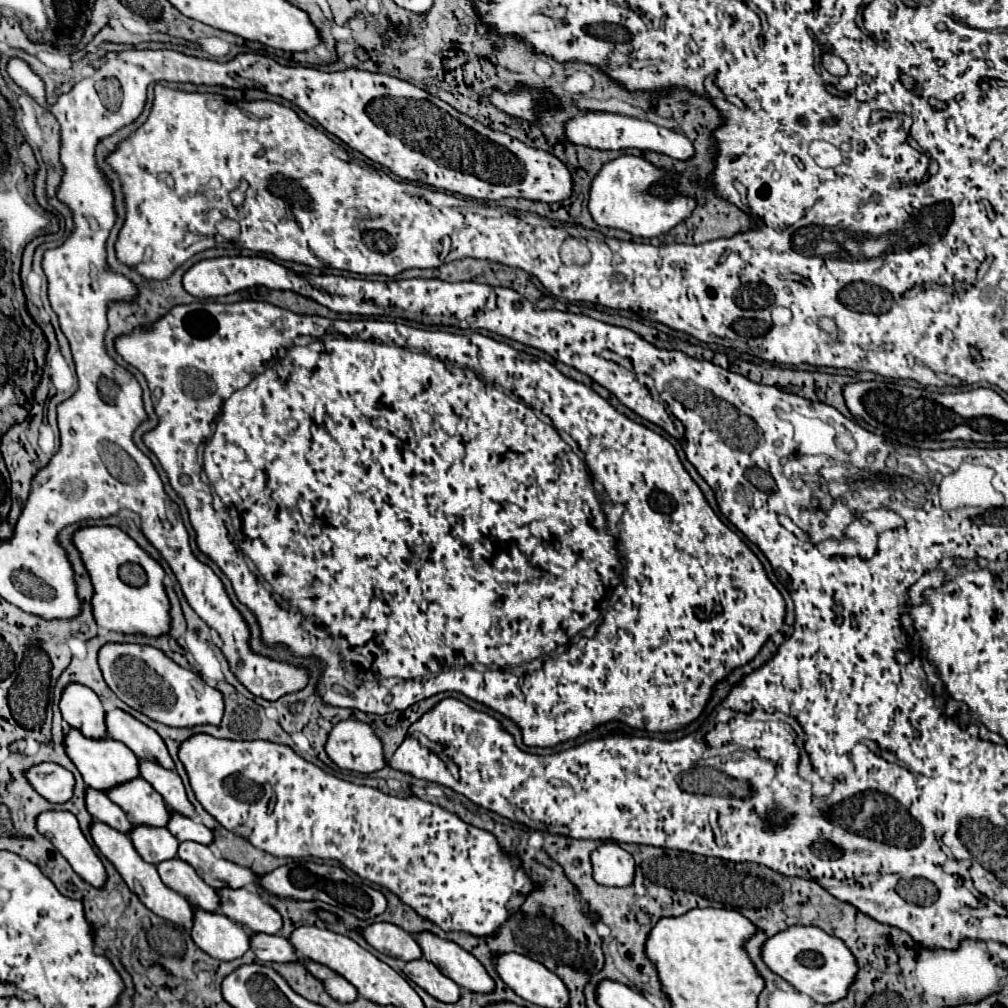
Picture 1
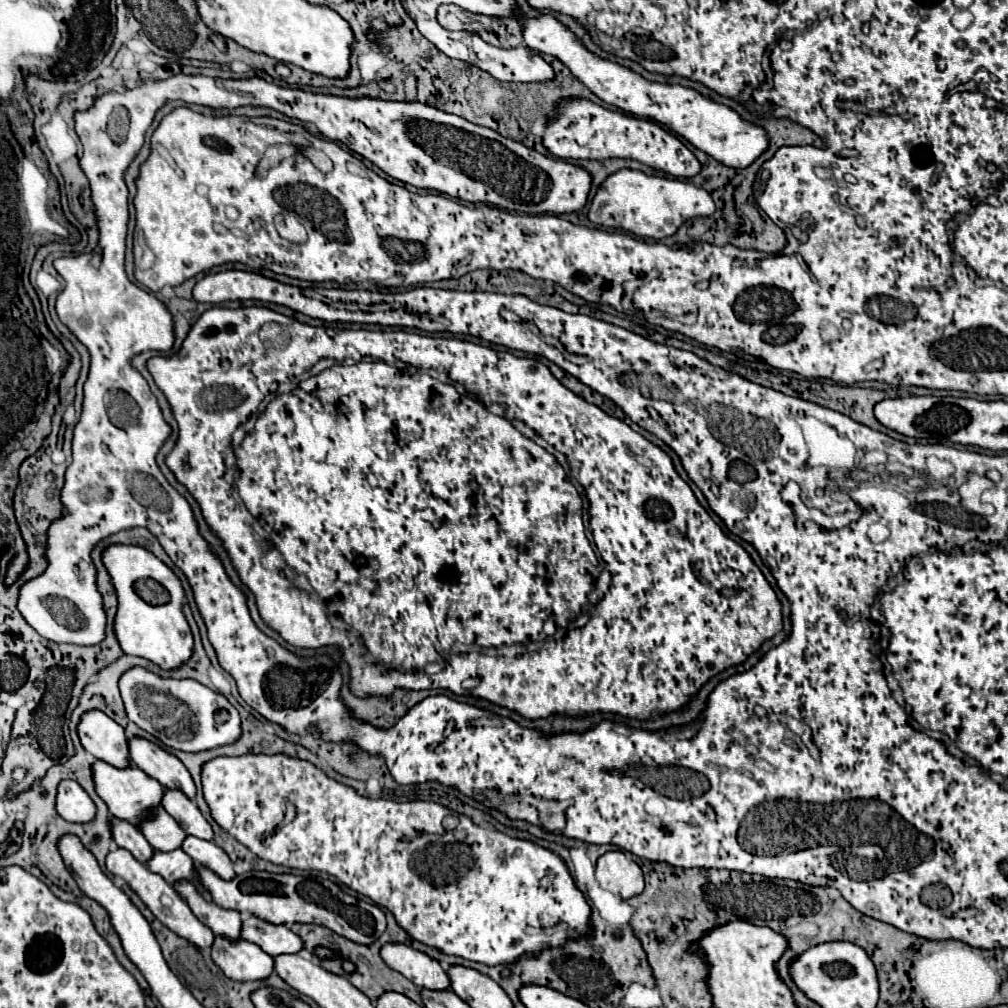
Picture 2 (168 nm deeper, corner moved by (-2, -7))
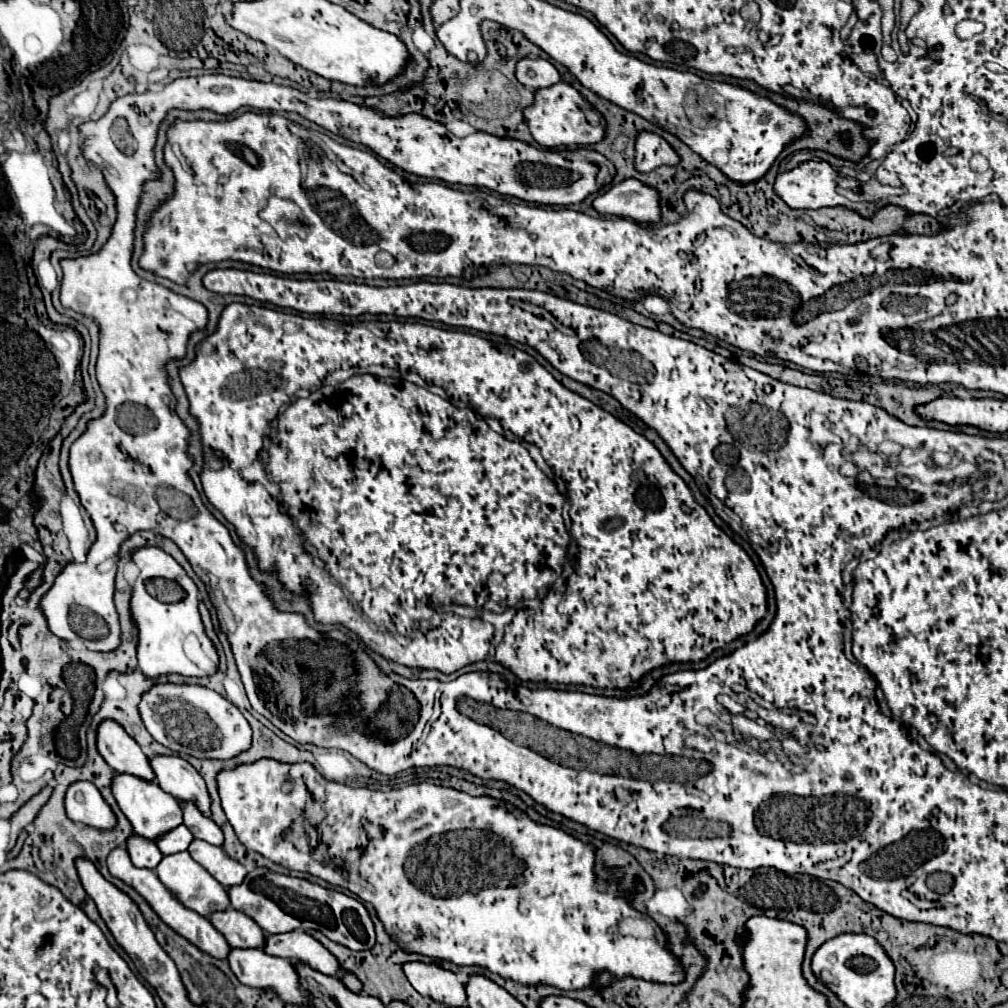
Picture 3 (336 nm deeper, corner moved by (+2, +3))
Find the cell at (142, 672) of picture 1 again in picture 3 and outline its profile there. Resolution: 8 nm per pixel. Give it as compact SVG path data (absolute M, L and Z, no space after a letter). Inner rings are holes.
M175 683L155 685L147 693L143 693L139 709L143 723L147 731L153 735L153 739L175 753L185 753L197 759L229 761L247 751L247 747L251 747L251 725L233 703L229 703L213 689Z

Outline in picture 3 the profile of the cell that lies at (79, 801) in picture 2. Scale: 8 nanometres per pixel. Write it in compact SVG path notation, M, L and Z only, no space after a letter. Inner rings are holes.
M79 781L67 789L65 797L67 817L75 823L95 827L99 831L111 831L117 827L117 817L93 783Z

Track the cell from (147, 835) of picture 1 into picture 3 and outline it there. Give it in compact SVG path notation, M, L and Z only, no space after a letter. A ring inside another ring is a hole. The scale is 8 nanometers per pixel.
M187 851L163 857L163 861L157 865L155 871L157 871L161 883L177 897L177 901L181 905L185 905L187 909L191 909L203 917L209 917L215 911L227 911L231 907L227 889L211 873L207 873L197 861L193 861L193 857Z

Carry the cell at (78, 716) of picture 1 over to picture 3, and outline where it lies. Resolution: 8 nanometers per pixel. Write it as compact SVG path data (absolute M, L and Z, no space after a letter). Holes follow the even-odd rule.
M115 721L99 725L99 753L117 771L135 775L143 781L155 781L149 759L143 749Z

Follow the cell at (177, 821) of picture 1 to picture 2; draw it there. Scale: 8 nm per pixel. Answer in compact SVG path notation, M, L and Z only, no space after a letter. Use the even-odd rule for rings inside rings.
M187 835L181 849L199 865L209 867L211 871L215 871L219 877L223 879L233 879L235 871L233 871L233 863L227 857L227 853L217 847L213 841L203 841L199 837L191 837Z

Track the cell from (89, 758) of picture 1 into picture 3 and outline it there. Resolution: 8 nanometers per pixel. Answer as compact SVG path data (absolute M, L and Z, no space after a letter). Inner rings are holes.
M117 775L113 779L113 795L115 795L121 811L131 821L133 831L151 843L155 843L159 839L159 835L165 835L167 831L171 831L183 823L181 803L175 797L171 797L169 793L165 793L157 783L149 783L139 777L133 777L133 775Z

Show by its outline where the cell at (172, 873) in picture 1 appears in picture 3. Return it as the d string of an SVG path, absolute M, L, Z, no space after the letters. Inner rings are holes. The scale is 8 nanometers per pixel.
M235 909L219 911L219 913L213 913L209 921L223 933L227 943L235 949L263 949L265 947L263 929L241 911L235 911Z

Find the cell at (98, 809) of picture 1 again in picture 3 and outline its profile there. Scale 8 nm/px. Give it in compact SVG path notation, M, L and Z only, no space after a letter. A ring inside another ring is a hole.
M135 835L129 837L129 855L135 867L145 867L145 869L155 869L159 865L159 859L163 859L161 851L157 849L155 843L147 843L147 839Z

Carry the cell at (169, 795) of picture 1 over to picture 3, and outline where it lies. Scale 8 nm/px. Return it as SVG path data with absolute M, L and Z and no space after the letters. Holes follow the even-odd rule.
M181 801L181 807L183 807L183 815L185 815L183 823L195 835L195 839L203 839L211 845L223 847L223 831L215 825L213 819L207 819L193 803Z

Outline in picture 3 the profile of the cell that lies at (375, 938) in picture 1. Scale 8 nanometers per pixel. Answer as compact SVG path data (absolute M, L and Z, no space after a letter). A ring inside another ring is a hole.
M421 961L405 963L403 971L413 989L423 997L429 997L447 1007L465 1007L467 1003L465 985L457 979L455 973L445 971L435 963L427 965Z

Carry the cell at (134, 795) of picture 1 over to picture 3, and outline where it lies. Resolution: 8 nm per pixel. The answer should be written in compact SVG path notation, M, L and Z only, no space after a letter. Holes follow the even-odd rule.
M179 825L177 829L173 829L173 831L165 833L163 837L159 837L157 847L163 855L173 855L173 853L179 853L179 851L187 851L191 841L193 841L191 831L185 825Z

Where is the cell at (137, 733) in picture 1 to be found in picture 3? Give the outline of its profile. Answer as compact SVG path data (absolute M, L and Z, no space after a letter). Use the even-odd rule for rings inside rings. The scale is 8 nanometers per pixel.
M157 755L157 757L151 757L149 759L155 775L157 775L157 785L167 791L169 795L173 795L177 801L189 801L193 803L203 815L211 817L211 797L209 797L209 791L207 791L207 785L205 785L205 779L199 775L197 769L193 769L185 759L181 757L165 757L165 755Z

